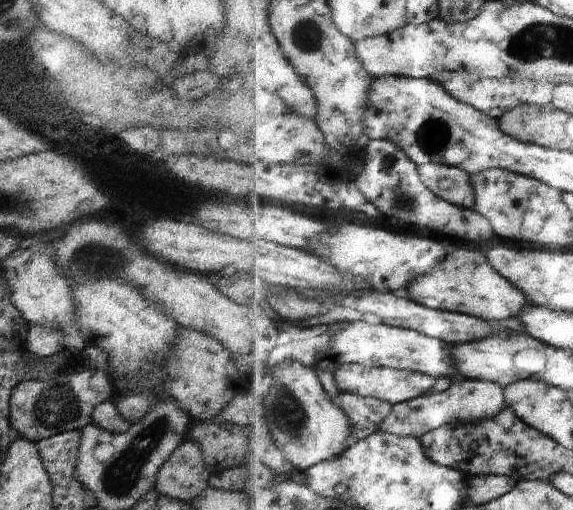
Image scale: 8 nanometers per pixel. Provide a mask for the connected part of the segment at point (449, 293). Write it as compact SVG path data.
M459 248L457 254L451 254L447 260L441 260L441 264L437 264L433 272L428 272L421 277L421 280L417 280L417 284L413 284L411 288L413 298L431 308L465 312L486 321L503 320L511 316L519 317L521 311L525 310L529 304L528 296L493 268L485 256L483 256L483 262L477 266L477 256L479 256L479 250Z

